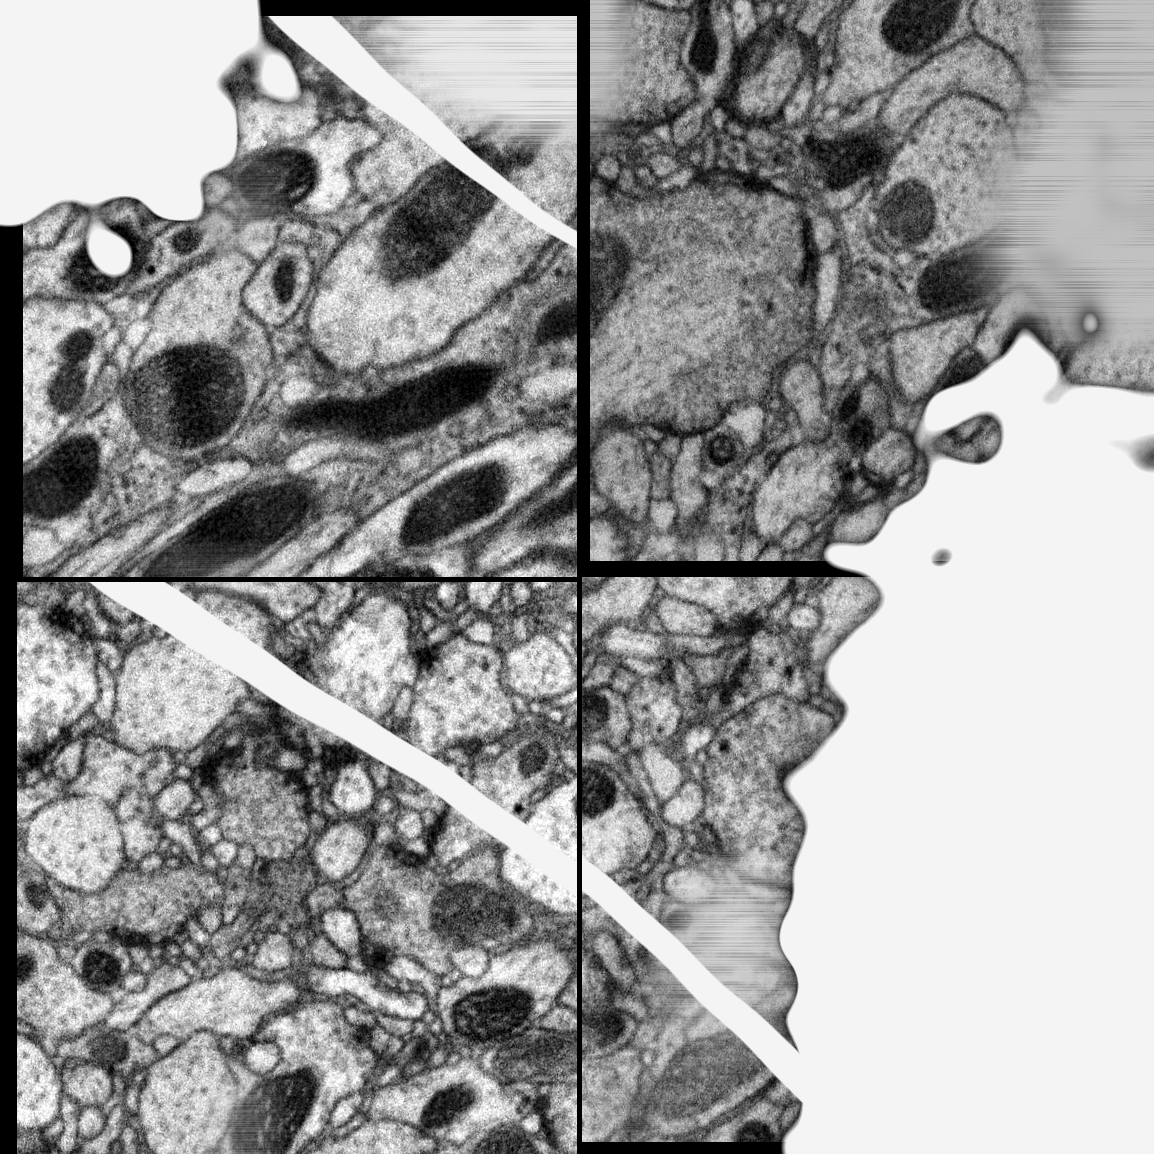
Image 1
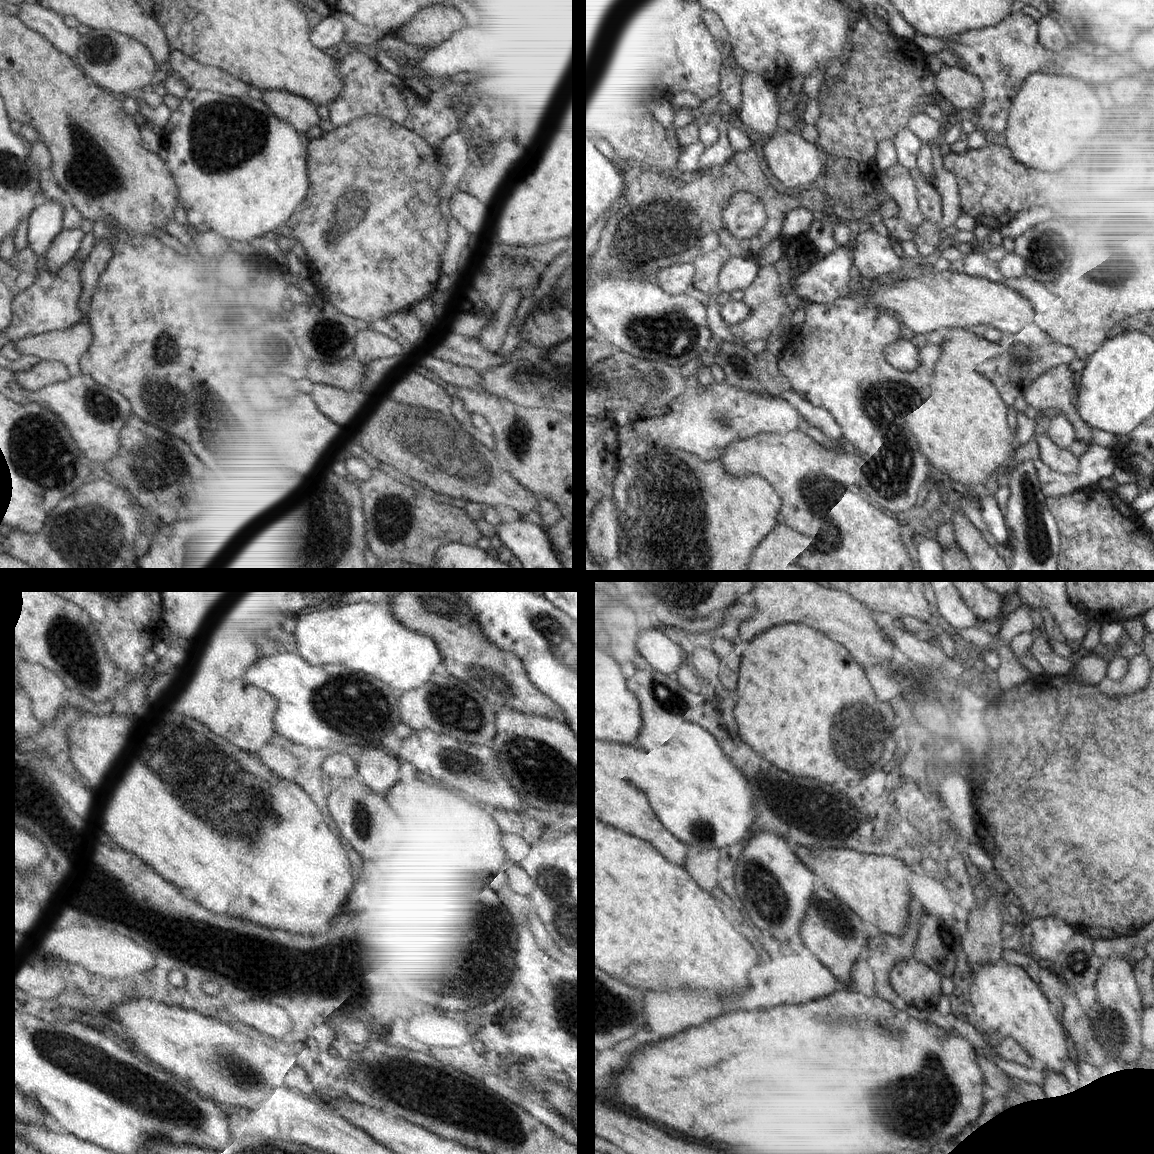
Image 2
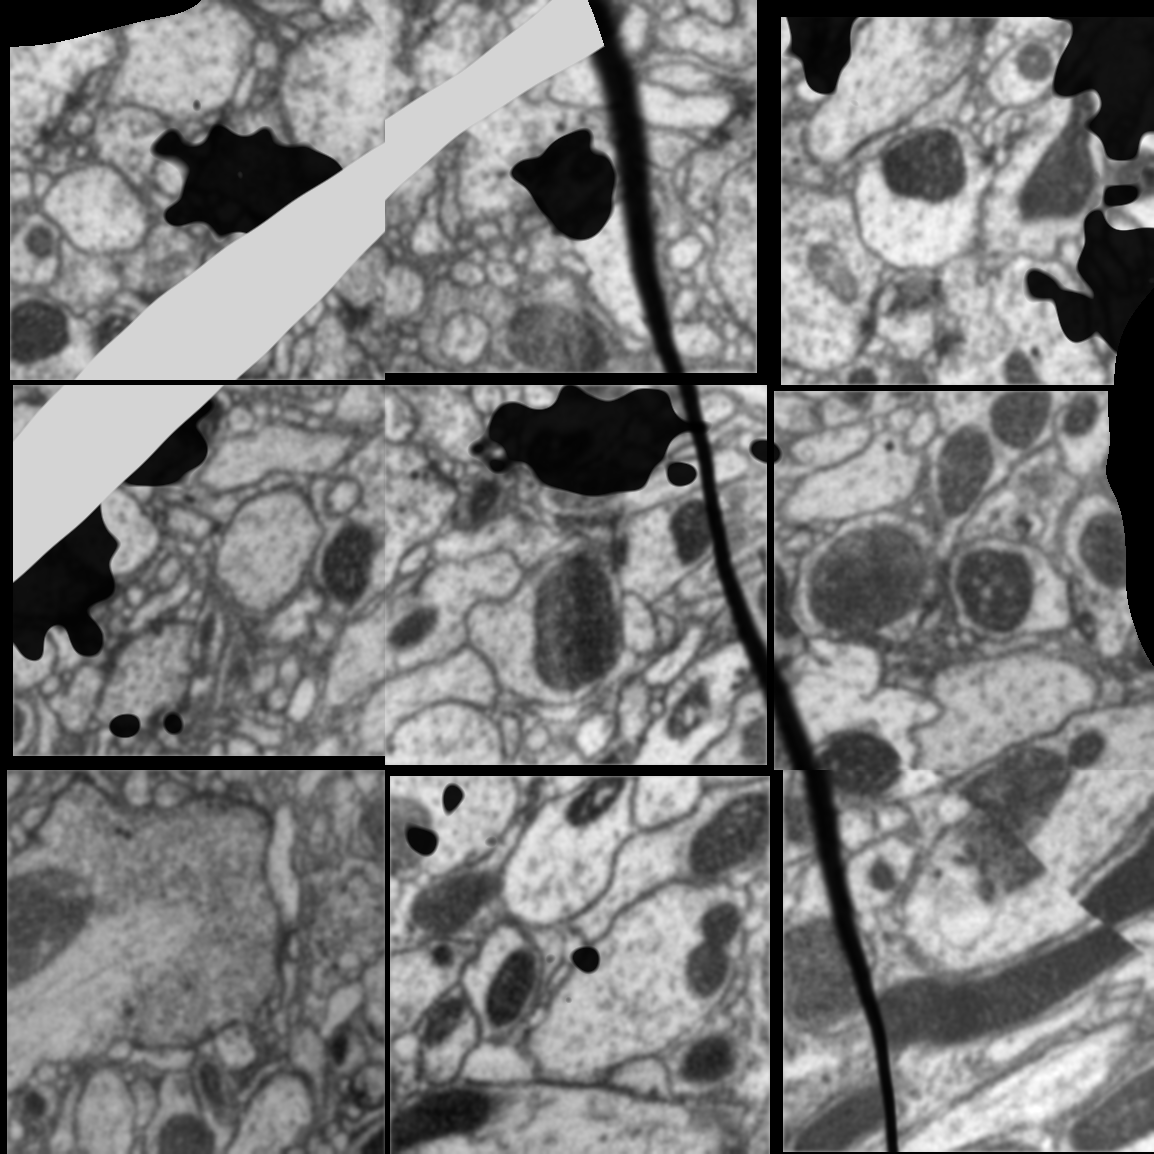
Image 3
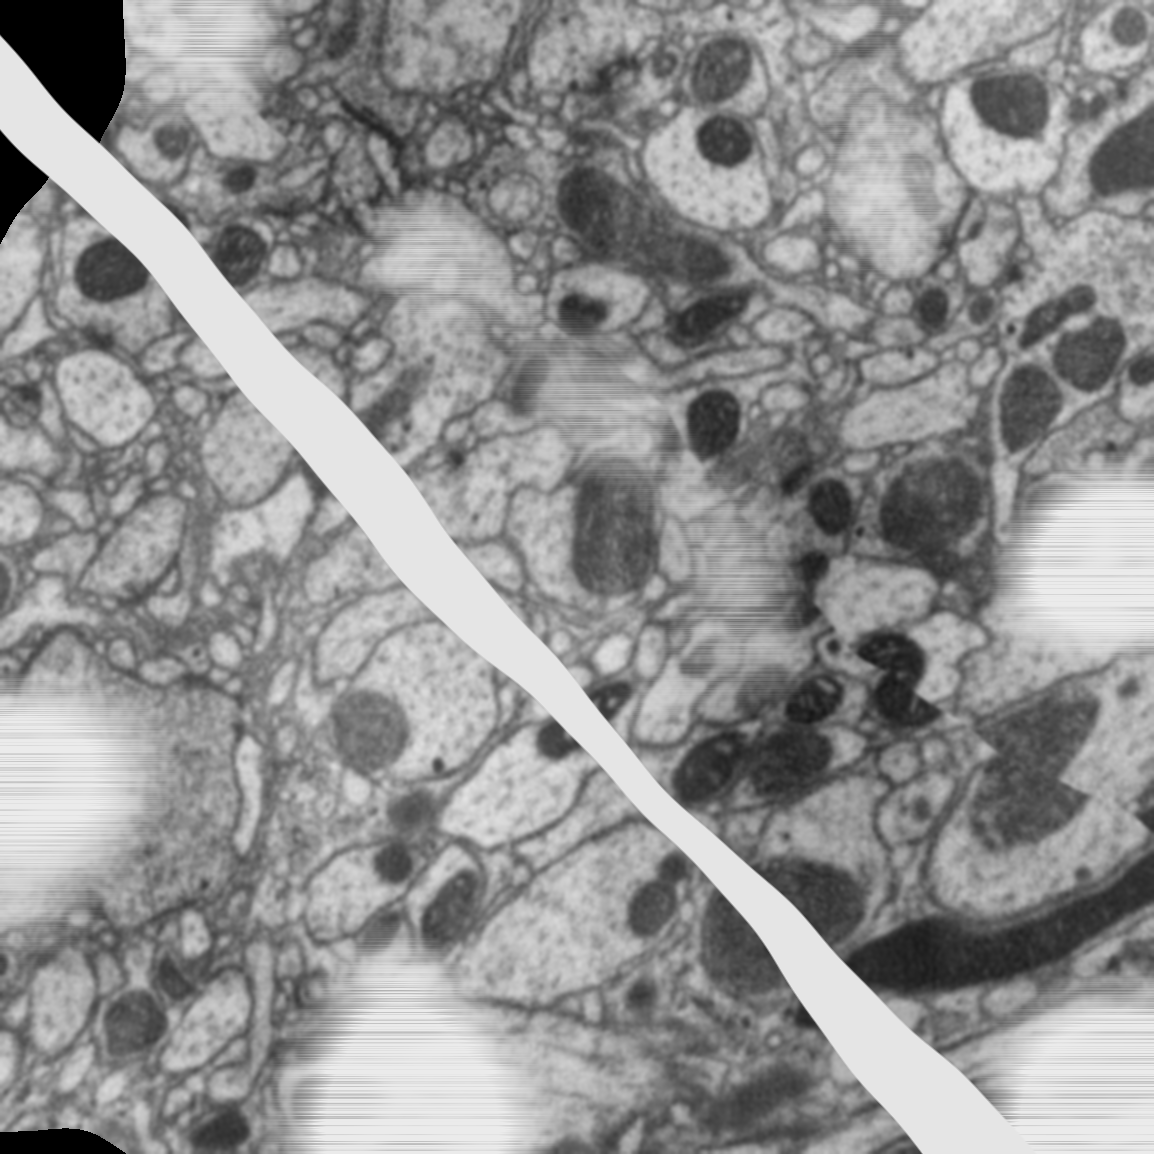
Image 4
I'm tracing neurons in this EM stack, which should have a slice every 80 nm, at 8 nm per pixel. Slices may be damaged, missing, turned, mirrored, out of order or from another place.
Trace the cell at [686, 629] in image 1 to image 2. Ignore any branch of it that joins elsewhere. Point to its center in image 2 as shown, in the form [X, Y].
[431, 25]

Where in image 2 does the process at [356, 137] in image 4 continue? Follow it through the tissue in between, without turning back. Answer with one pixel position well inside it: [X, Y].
[896, 181]

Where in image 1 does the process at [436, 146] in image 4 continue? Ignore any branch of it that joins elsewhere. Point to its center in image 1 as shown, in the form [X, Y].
[340, 850]

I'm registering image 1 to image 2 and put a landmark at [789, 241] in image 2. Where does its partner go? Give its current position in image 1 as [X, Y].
[347, 937]

